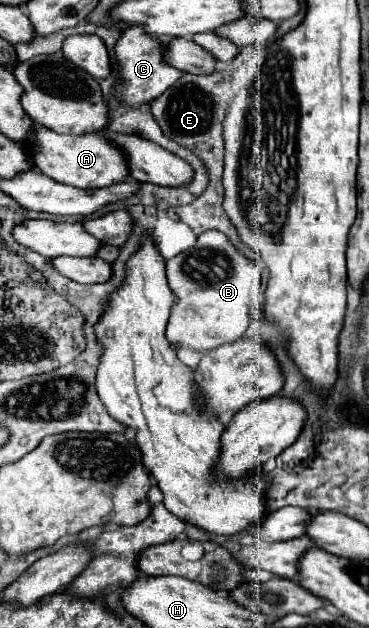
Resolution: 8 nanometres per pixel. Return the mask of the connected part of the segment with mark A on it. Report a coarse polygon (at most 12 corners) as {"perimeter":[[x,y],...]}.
{"perimeter":[[38,128],[28,148],[68,186],[128,180],[126,154],[98,134]]}

